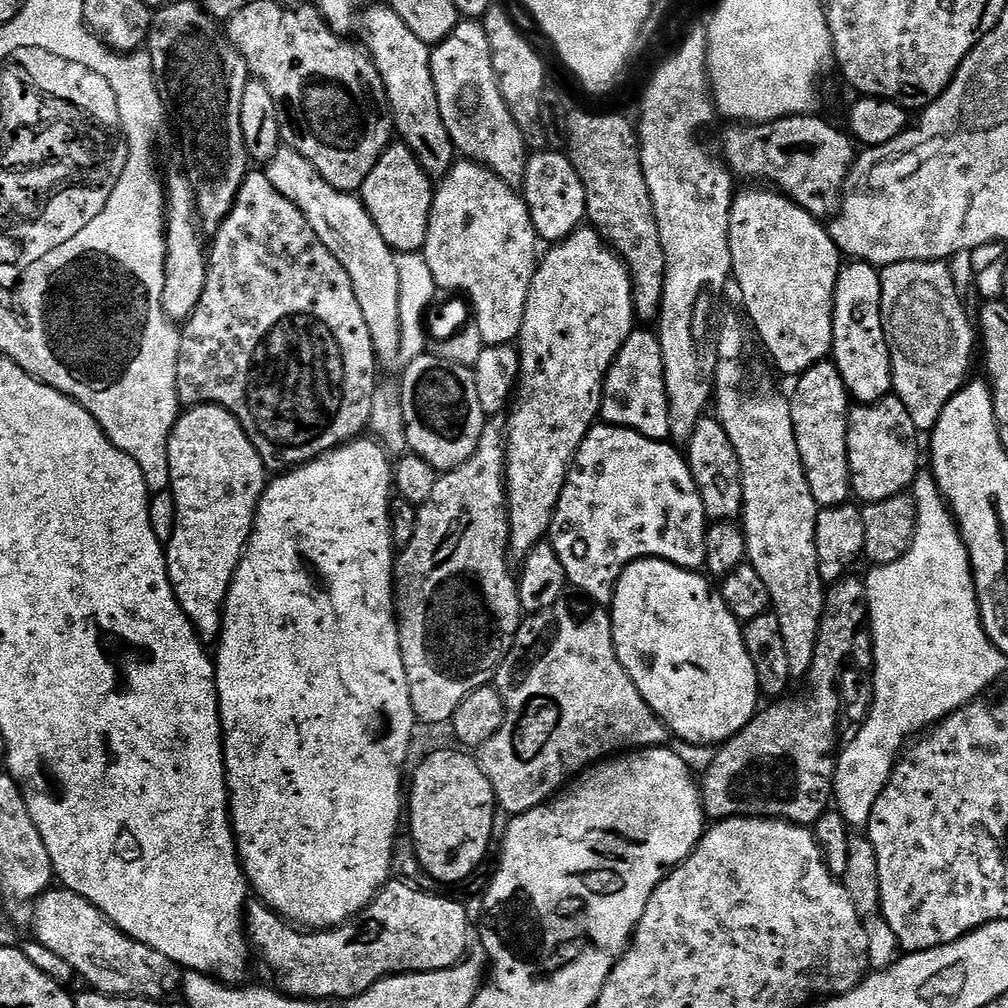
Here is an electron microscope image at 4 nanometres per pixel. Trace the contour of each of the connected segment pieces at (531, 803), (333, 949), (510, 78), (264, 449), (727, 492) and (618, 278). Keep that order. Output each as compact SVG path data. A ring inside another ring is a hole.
M565 598L554 602L554 606L550 606L544 612L531 613L521 623L514 643L504 653L504 658L500 662L500 669L494 677L494 686L500 691L500 697L504 703L504 721L502 726L498 726L498 734L494 734L494 738L490 738L478 749L478 763L482 774L486 774L486 778L490 782L493 794L496 795L499 811L501 813L508 812L509 817L521 816L523 812L528 812L532 808L537 808L539 804L544 804L553 799L556 793L561 791L573 777L605 758L611 758L629 750L659 748L667 745L668 740L670 740L668 727L657 718L654 710L650 710L646 698L642 698L642 694L638 694L638 686L634 686L630 674L618 658L612 637L612 618L609 609L605 605L595 603L587 598L576 599L580 600Z
M397 878L388 883L368 907L357 916L331 930L304 930L293 926L274 909L263 902L247 905L244 930L253 953L256 952L268 963L270 971L276 975L279 991L293 998L339 1002L355 996L363 997L371 984L379 985L388 976L403 976L406 972L441 972L461 963L470 951L468 945L468 912L456 900L448 896L431 896L419 892Z
M493 6L482 18L486 38L490 42L490 54L494 74L498 78L498 90L506 102L506 110L510 110L510 118L522 130L524 139L532 150L548 148L547 140L543 136L543 127L540 124L542 94L546 89L544 83L544 60L536 53L536 48L516 29L516 24L500 9Z
M249 171L238 190L238 198L230 210L230 214L222 222L222 226L210 240L210 251L207 253L208 273L206 274L206 290L202 290L202 298L190 319L183 321L180 333L180 349L178 350L178 366L176 367L176 393L185 409L196 408L199 404L217 404L225 408L242 426L242 430L250 438L250 442L258 450L265 465L269 469L291 470L309 460L317 460L325 452L357 439L369 427L371 406L378 387L376 367L378 361L374 342L370 342L370 330L366 326L366 317L362 314L362 306L358 306L358 298L354 294L354 286L350 282L350 274L326 250L326 246L314 234L310 222L278 190L274 190L274 182L270 182L267 171Z
M715 415L701 416L698 426L694 426L694 434L686 446L686 459L700 491L705 516L712 522L735 521L744 510L740 463L738 454L734 454L734 445L726 438L726 430L722 430Z
M581 226L576 231L571 232L567 238L553 243L548 253L543 253L542 259L536 265L536 273L530 282L530 294L526 298L526 314L522 322L522 330L518 337L518 351L520 354L520 383L514 393L514 405L511 407L511 416L506 422L506 443L508 446L508 463L506 465L506 495L508 498L508 525L510 534L508 535L508 547L511 555L523 558L534 550L547 537L548 527L552 524L552 515L556 509L558 498L562 494L562 486L568 477L568 471L572 465L572 459L576 457L578 446L586 438L586 434L597 423L600 414L600 403L604 393L604 379L626 338L634 330L637 323L636 310L632 301L632 279L628 273L628 268L624 261L604 243L599 232L591 226Z

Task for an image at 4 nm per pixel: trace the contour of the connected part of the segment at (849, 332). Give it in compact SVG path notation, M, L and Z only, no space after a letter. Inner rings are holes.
M848 262L836 279L832 307L831 359L842 374L849 397L861 404L873 404L892 392L892 359L880 313L880 272L871 264Z

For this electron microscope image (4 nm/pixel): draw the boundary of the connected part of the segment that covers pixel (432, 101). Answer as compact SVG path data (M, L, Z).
M387 2L369 3L368 7L358 17L358 33L364 41L363 47L372 57L374 66L386 86L386 98L392 111L392 123L397 137L418 158L422 170L433 178L443 178L448 175L452 165L458 159L458 153L452 144L450 134L446 130L446 122L442 122L442 114L438 110L438 94L434 90L434 78L432 77L432 48L422 38L416 35L394 14L394 10Z

